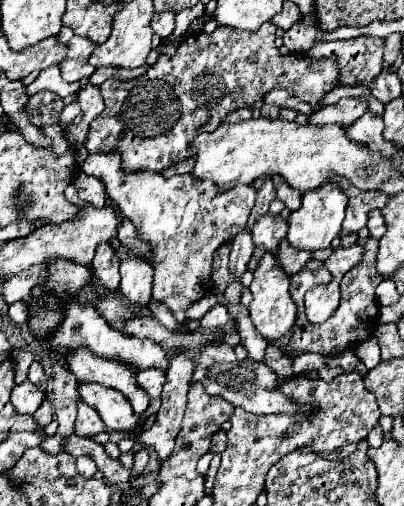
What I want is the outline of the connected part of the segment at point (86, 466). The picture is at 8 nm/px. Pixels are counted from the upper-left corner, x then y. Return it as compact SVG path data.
M80 456L80 458L76 460L76 470L78 470L78 474L82 474L84 478L92 478L98 468L96 468L96 464L94 464L94 460L92 460L90 456Z

